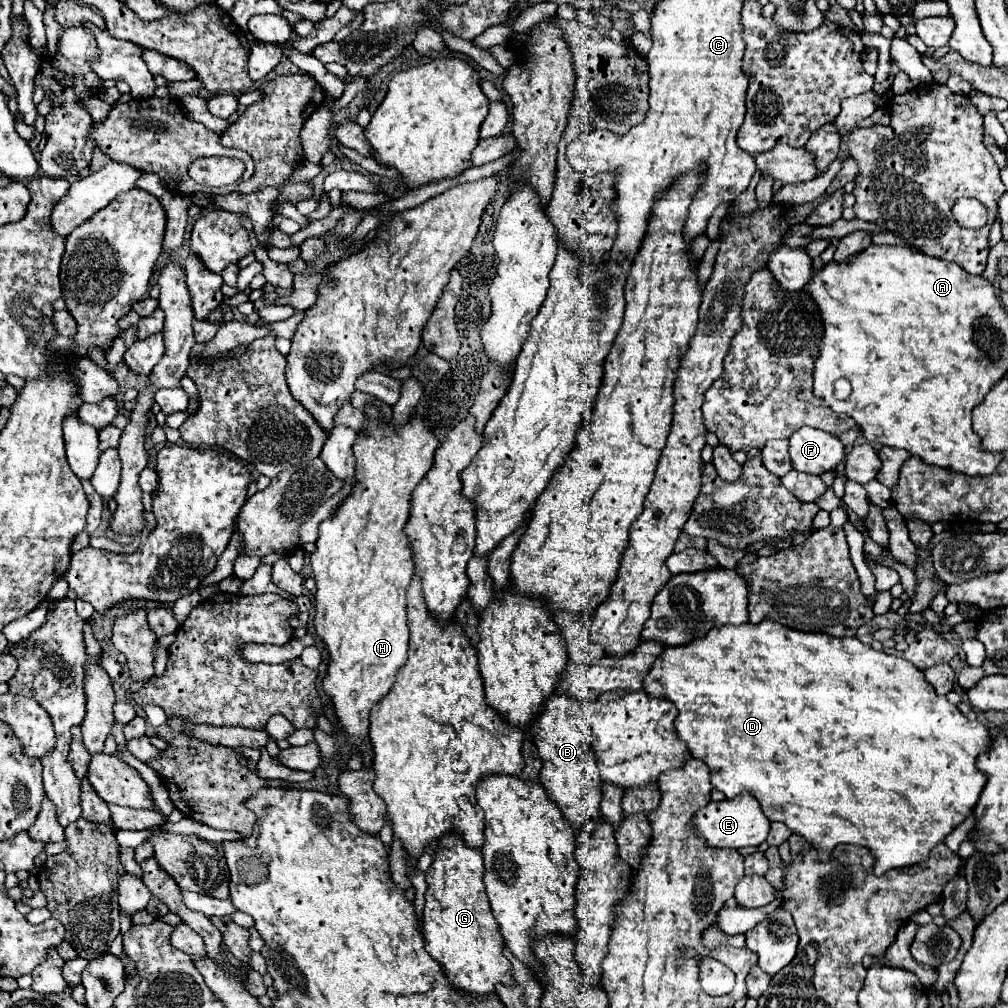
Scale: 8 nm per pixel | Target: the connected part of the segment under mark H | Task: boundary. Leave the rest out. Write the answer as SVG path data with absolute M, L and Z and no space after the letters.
M366 406L366 426L354 442L356 474L352 482L352 492L342 500L336 514L320 524L320 538L316 540L316 550L310 554L314 580L316 580L316 616L314 626L320 640L324 640L330 652L330 664L324 678L324 692L332 698L336 716L344 730L348 732L352 750L368 738L368 714L372 706L388 694L394 684L398 668L408 658L408 624L406 624L406 588L414 574L412 548L404 532L412 490L432 468L434 450L438 448L438 438L430 432L426 422L412 414L406 424L394 426L376 406Z

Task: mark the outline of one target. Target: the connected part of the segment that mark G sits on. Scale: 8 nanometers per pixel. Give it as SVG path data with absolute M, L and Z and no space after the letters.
M458 832L444 834L436 848L432 866L426 870L426 906L424 906L424 938L426 952L440 962L450 984L474 998L494 992L498 982L512 986L510 962L502 954L502 936L492 916L484 892L484 864L480 848L470 848Z

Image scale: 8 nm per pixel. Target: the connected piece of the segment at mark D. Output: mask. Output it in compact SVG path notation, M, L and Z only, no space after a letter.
M764 620L754 626L750 622L740 626L720 626L712 628L706 638L694 640L688 646L664 648L662 656L654 662L652 670L644 678L644 688L650 696L666 698L676 704L678 716L674 720L678 736L686 742L690 754L700 758L710 768L710 782L714 788L722 790L726 798L734 798L740 792L752 794L760 804L762 812L772 822L784 822L792 828L792 832L804 836L814 848L820 852L832 852L838 844L854 844L868 848L874 856L874 874L882 876L892 868L912 866L928 860L928 854L934 846L942 844L946 836L962 824L974 810L982 788L986 786L986 774L976 768L976 756L988 752L992 746L992 736L988 728L978 720L968 720L960 710L946 700L946 696L938 696L934 688L926 682L924 674L914 668L904 658L890 656L862 644L858 638L838 640L826 634L806 634L794 632L772 620Z

